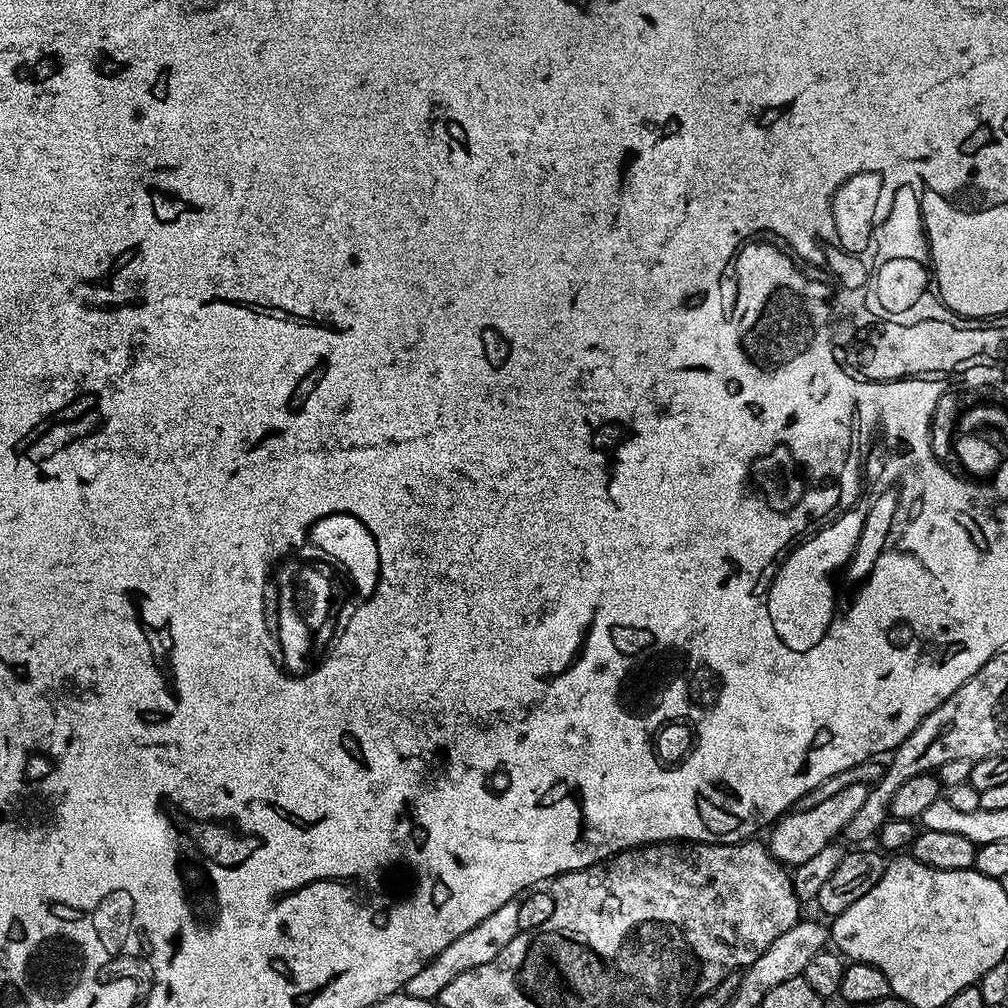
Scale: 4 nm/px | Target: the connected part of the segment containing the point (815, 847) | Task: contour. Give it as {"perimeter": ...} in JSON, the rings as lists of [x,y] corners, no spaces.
{"perimeter":[[[867,783],[851,784],[846,786],[846,790],[838,790],[838,794],[826,798],[826,802],[821,802],[818,806],[789,811],[771,825],[772,837],[766,840],[767,847],[785,866],[795,866],[814,858],[814,854],[826,850],[826,846],[843,833],[850,818],[854,818],[854,814],[858,814],[859,808],[866,802],[868,790]]]}

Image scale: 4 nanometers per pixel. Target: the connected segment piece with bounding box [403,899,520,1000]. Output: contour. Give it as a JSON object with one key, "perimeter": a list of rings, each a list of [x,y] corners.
{"perimeter":[[[515,899],[506,902],[506,906],[498,906],[498,910],[494,910],[490,914],[490,918],[482,918],[482,922],[478,922],[478,926],[468,928],[466,934],[462,934],[462,938],[454,938],[454,942],[450,942],[442,950],[442,954],[438,954],[429,964],[422,966],[422,970],[418,970],[418,974],[414,974],[414,978],[410,978],[410,982],[404,984],[403,991],[409,992],[414,998],[436,1000],[442,986],[446,986],[446,982],[450,982],[450,978],[454,978],[462,970],[482,966],[482,962],[490,962],[490,958],[502,954],[502,949],[510,943],[510,938],[514,938],[520,933],[519,905],[520,900]]]}

